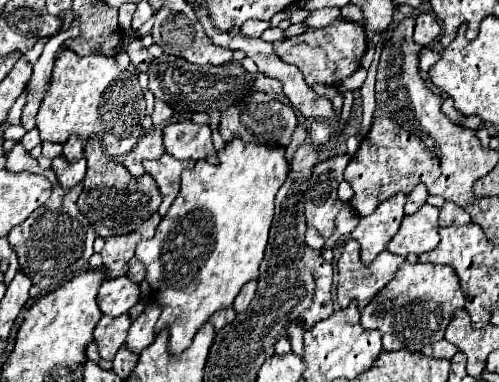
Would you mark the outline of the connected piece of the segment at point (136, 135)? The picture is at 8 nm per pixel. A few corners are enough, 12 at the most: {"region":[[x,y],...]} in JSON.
{"region":[[63,49],[37,113],[41,141],[141,139],[145,99],[115,57]]}

